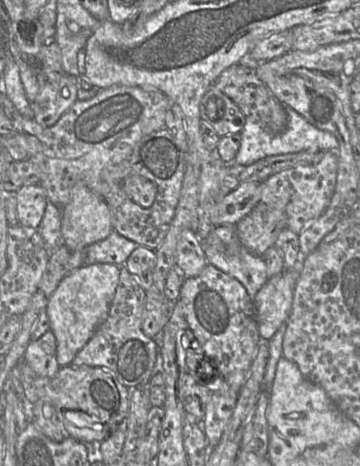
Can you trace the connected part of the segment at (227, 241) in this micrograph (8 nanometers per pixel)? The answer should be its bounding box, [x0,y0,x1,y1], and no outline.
[201,226,267,301]

